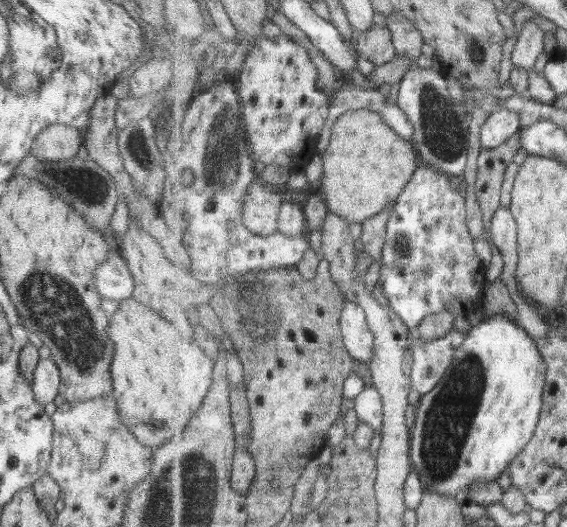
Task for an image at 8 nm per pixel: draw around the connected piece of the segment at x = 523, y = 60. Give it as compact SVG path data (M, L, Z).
M530 18L525 23L514 49L512 57L514 67L532 70L544 52L546 52L546 30Z

